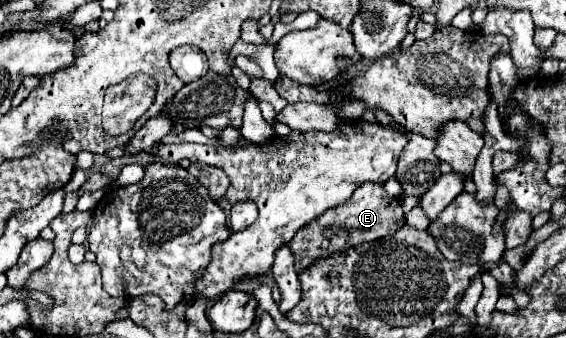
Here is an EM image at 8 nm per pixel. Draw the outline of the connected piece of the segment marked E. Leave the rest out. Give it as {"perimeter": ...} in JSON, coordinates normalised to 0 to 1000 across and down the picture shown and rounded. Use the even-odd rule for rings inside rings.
{"perimeter":[[[640,541],[611,601],[580,618],[576,630],[537,666],[537,678],[530,678],[523,701],[516,701],[512,725],[523,749],[523,802],[530,802],[537,784],[548,784],[558,760],[580,760],[590,743],[618,737],[622,725],[643,713],[686,701],[700,689],[714,660],[717,648],[707,595],[689,583],[675,541]]]}

